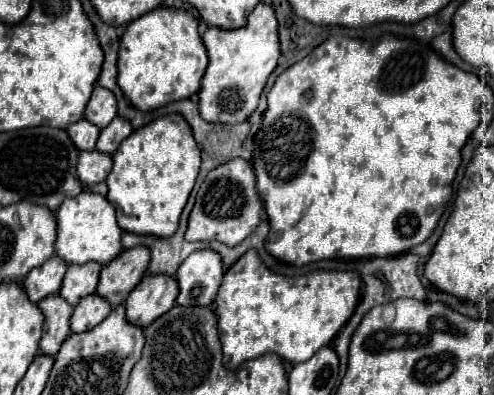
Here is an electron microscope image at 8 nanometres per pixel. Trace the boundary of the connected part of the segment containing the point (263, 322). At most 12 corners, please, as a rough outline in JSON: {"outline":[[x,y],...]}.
{"outline":[[256,251],[214,299],[224,367],[308,361],[350,319],[360,277],[272,273]]}

